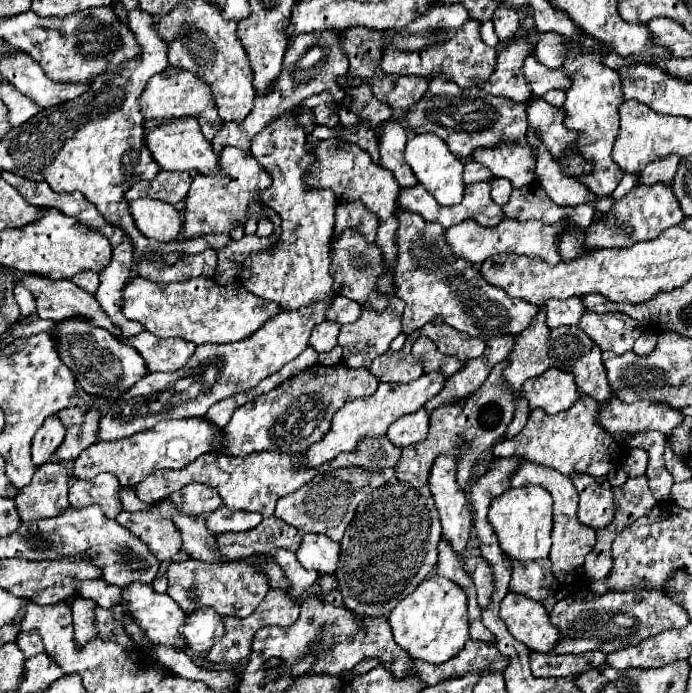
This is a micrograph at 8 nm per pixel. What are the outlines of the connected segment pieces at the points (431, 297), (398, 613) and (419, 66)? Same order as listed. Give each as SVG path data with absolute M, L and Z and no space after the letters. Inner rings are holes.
M399 211L399 257L395 265L395 285L397 293L405 301L405 311L401 317L403 333L413 333L423 327L431 317L441 315L443 321L457 331L469 333L479 339L491 339L501 335L519 335L525 331L539 307L531 303L521 303L523 299L511 299L503 289L491 287L481 273L473 269L465 259L455 259L439 235L437 223L427 223L421 215Z
M429 577L411 595L395 605L389 615L389 625L397 645L405 649L413 659L423 659L435 665L445 663L459 649L463 649L465 641L469 639L467 595L459 585L445 577Z
M469 19L455 35L435 43L435 47L423 47L423 51L385 51L381 69L395 75L421 75L423 79L447 79L457 83L461 89L485 83L491 79L497 65L497 49L487 47L479 35L479 21Z

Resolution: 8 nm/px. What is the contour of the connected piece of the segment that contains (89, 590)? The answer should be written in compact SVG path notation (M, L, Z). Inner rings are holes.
M91 579L91 581L83 581L83 583L79 583L77 593L79 593L79 597L83 597L83 599L91 599L91 601L95 601L97 605L109 609L111 605L119 603L121 589L115 587L115 585L103 583L103 579Z

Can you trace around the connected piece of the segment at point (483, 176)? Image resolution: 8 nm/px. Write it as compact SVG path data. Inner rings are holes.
M469 159L465 161L465 169L463 169L463 181L465 183L475 183L475 181L489 181L491 173L487 171L487 167L483 167L481 163Z

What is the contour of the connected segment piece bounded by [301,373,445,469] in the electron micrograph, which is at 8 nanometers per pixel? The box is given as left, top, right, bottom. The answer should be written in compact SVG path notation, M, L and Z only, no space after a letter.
M427 373L417 377L415 381L409 383L379 383L379 389L367 397L367 399L357 399L353 403L345 403L335 415L333 415L333 423L329 433L319 441L313 443L311 447L307 447L307 451L303 451L303 459L301 463L305 463L305 467L315 469L321 467L329 461L333 461L339 453L347 453L347 451L355 451L359 441L367 439L367 437L381 437L387 433L389 425L393 421L397 421L401 415L407 413L415 413L423 407L423 403L427 399L431 399L431 395L435 395L435 391L439 391L439 387L443 387L443 375L441 373Z

